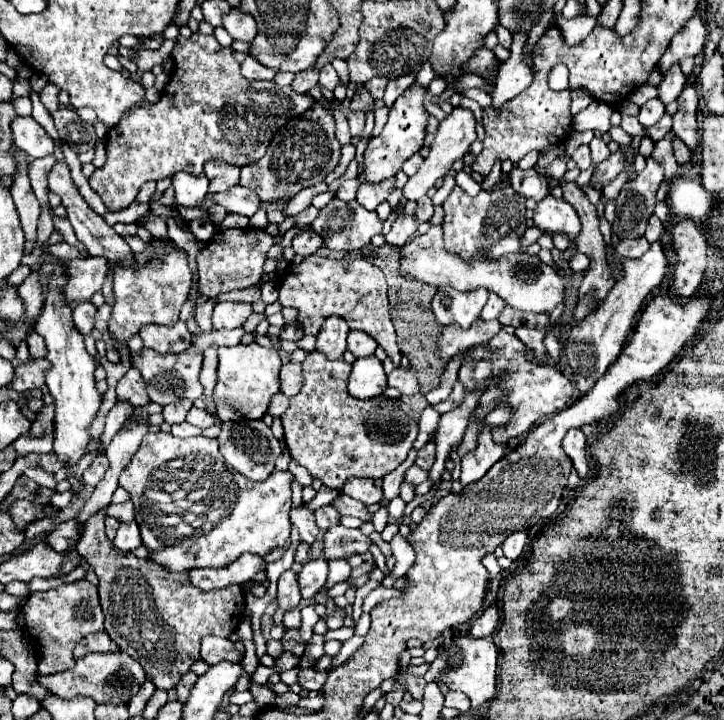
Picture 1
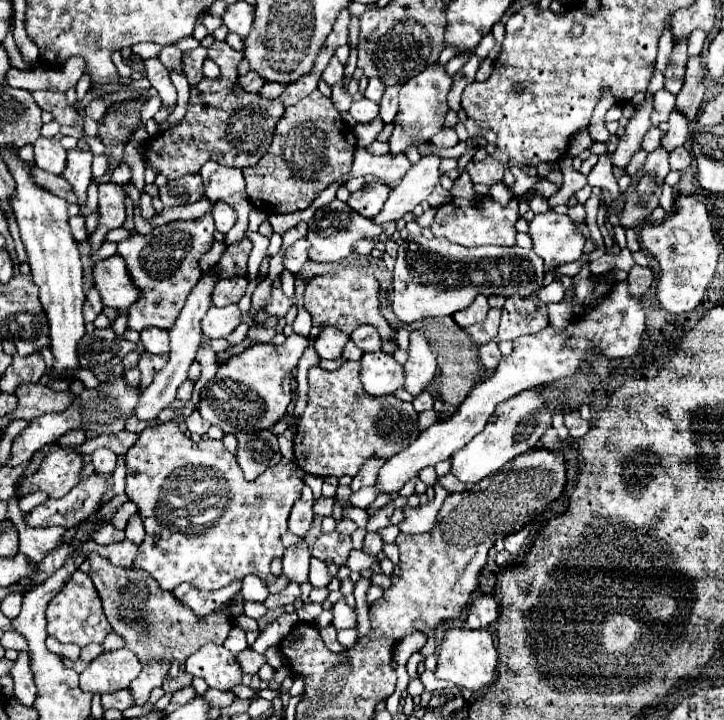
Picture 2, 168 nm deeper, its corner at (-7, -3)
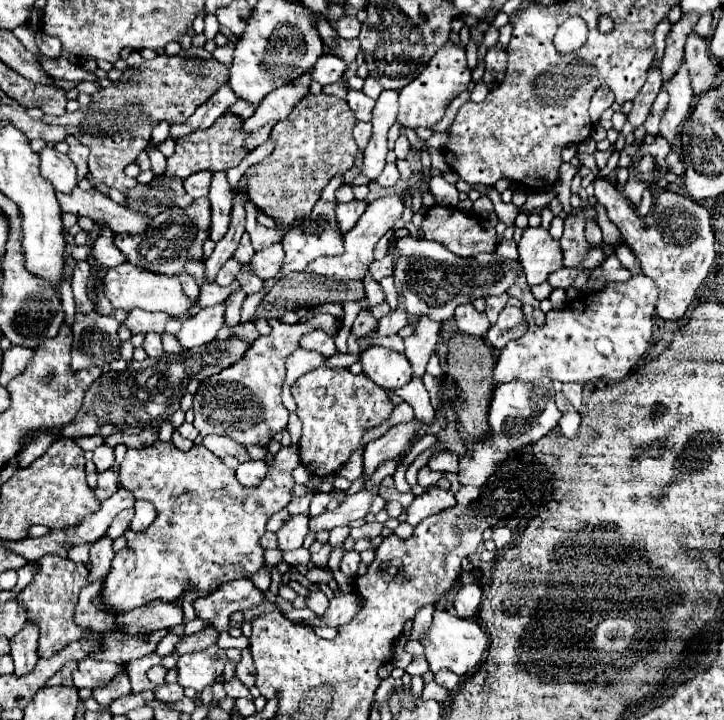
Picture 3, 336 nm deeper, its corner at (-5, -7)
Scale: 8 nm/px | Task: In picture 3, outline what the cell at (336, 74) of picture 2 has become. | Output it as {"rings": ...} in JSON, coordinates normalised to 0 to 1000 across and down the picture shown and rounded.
{"rings":[[[446,75],[438,86],[435,86],[435,92],[432,92],[432,111],[435,114],[441,114],[443,119],[449,119],[449,117],[460,117],[460,114],[465,114],[471,106],[474,106],[474,100],[477,100],[477,86],[471,83],[471,81],[465,81],[465,78],[460,78],[460,75]]]}

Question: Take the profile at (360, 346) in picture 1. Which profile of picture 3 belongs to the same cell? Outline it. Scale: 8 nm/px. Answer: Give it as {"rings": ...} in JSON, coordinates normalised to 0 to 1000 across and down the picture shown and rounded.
{"rings":[[[504,428],[504,431],[499,431],[499,433],[493,436],[493,442],[490,442],[490,447],[488,447],[488,461],[493,464],[493,469],[501,469],[501,467],[507,467],[510,461],[515,461],[518,453],[521,453],[521,444],[515,442],[512,428]]]}

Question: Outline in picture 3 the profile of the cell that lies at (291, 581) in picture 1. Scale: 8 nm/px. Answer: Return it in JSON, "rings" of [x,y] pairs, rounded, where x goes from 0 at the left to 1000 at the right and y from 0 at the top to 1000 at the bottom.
{"rings":[[[405,714],[399,725],[394,725],[388,731],[388,736],[383,739],[383,753],[388,764],[407,764],[416,761],[419,747],[424,744],[424,714]]]}

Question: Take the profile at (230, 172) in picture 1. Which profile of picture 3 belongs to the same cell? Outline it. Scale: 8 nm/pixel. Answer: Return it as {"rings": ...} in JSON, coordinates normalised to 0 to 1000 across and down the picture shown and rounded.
{"rings":[[[269,239],[264,247],[253,250],[253,258],[264,275],[280,275],[289,269],[289,253],[291,253],[291,239]]]}

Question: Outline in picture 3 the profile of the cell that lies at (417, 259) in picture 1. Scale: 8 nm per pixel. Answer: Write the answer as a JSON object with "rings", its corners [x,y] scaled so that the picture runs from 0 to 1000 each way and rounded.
{"rings":[[[568,328],[554,331],[548,336],[548,344],[554,356],[543,378],[543,386],[548,403],[559,406],[559,431],[548,428],[546,433],[529,439],[521,447],[518,464],[510,464],[507,469],[529,469],[548,464],[565,447],[565,439],[581,442],[584,436],[590,436],[595,444],[615,447],[626,442],[626,431],[634,422],[653,419],[678,408],[689,411],[700,406],[703,397],[714,389],[714,361],[689,361],[684,350],[667,350],[656,358],[637,358],[615,347],[606,336],[573,333]]]}

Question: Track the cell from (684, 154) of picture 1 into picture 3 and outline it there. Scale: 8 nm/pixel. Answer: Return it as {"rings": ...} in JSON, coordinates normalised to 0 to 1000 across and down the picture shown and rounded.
{"rings":[[[924,211],[924,214],[921,214],[921,233],[924,233],[924,239],[943,242],[946,231],[943,231],[943,222],[938,219],[938,214],[935,214],[935,211]]]}

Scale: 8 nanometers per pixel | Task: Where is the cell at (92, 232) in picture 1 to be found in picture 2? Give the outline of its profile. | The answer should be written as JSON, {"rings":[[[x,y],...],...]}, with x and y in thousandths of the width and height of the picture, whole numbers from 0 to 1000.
{"rings":[[[104,206],[104,208],[95,208],[95,214],[93,214],[93,231],[87,236],[87,247],[101,258],[109,289],[115,289],[120,281],[120,258],[128,247],[126,222],[128,222],[126,208]]]}

